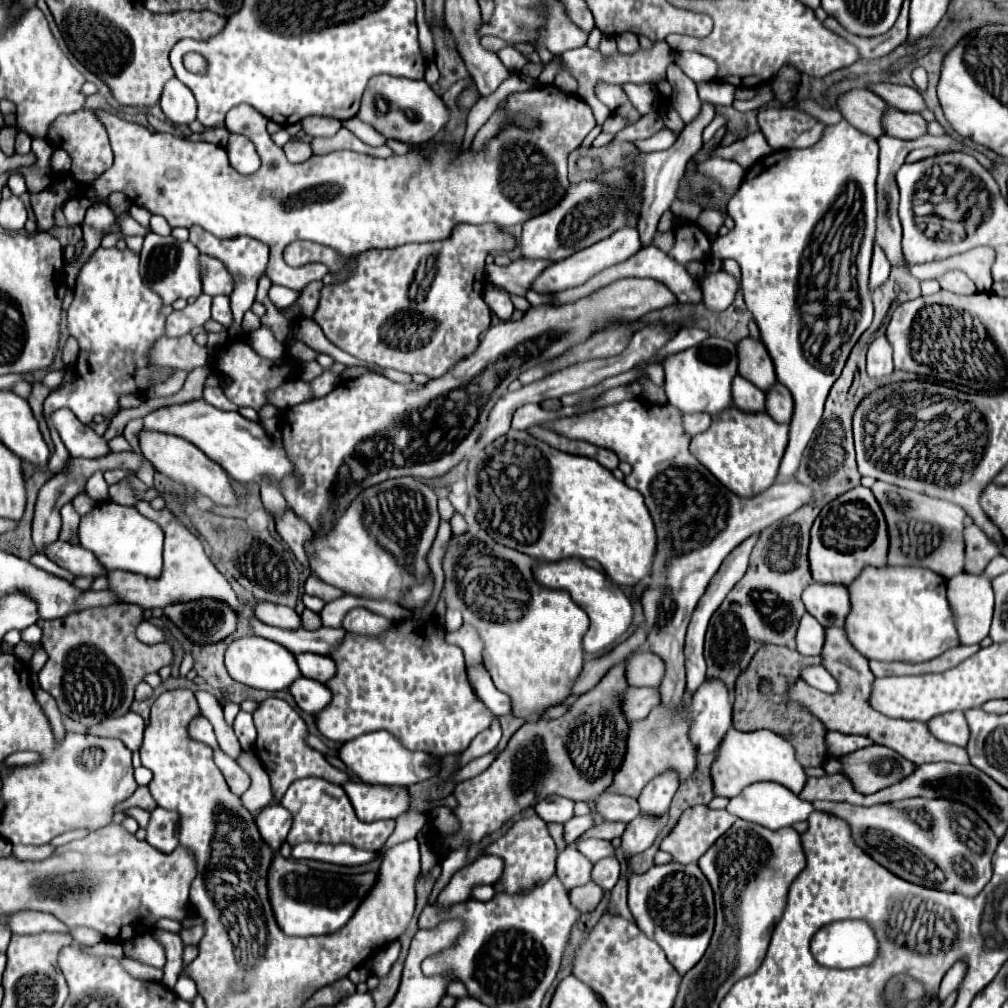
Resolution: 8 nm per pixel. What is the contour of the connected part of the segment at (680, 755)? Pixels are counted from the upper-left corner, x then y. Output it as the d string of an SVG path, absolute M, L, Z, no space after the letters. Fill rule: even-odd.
M685 690L681 704L677 708L669 708L663 702L659 702L651 714L639 722L631 722L629 732L627 732L627 750L623 756L623 762L619 766L619 770L613 776L613 784L611 790L615 794L621 796L629 796L629 798L639 798L643 788L657 776L665 774L667 770L677 772L679 782L685 782L687 778L691 778L691 774L697 768L697 754L699 750L693 746L693 742L689 740L689 708L691 706L691 694L689 690Z

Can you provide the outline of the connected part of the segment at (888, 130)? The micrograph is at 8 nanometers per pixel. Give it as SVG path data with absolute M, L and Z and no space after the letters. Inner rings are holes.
M895 108L885 110L883 114L883 132L893 138L903 138L903 140L913 140L925 134L927 122L919 114L911 112L901 112Z

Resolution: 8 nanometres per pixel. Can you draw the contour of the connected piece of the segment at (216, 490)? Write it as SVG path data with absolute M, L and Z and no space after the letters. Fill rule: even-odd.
M145 428L139 430L137 438L139 438L139 448L141 448L143 456L155 466L157 472L173 478L175 482L179 482L187 490L195 490L197 494L211 498L219 506L233 506L237 502L227 472L219 464L209 460L191 442L187 442L187 440L183 440L179 436L169 436L169 434L155 432L155 430L145 430Z

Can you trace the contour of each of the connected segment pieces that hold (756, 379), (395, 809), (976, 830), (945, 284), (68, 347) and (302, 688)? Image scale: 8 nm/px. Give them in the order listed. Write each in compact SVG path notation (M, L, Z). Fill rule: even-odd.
M749 336L739 340L737 358L739 358L739 376L753 382L763 392L775 384L777 380L775 366L761 340L753 340Z
M347 782L343 788L353 808L357 808L359 820L397 818L407 812L411 804L411 794L405 786L371 786Z
M907 798L877 806L853 806L847 802L813 802L817 810L835 814L849 822L853 840L875 862L885 866L895 876L963 896L977 896L991 880L991 856L999 838L987 822L967 804L947 798ZM935 866L943 872L943 880L935 882Z
M947 272L945 278L939 280L939 284L941 284L943 290L949 290L953 294L965 294L965 296L969 296L969 294L977 294L979 292L975 288L975 284L963 272Z
M69 337L64 345L62 360L64 364L72 365L75 363L79 353L79 345L75 338Z
M303 676L289 686L289 692L295 698L297 706L309 714L319 714L327 706L327 702L331 702L331 694L325 684L307 680Z

